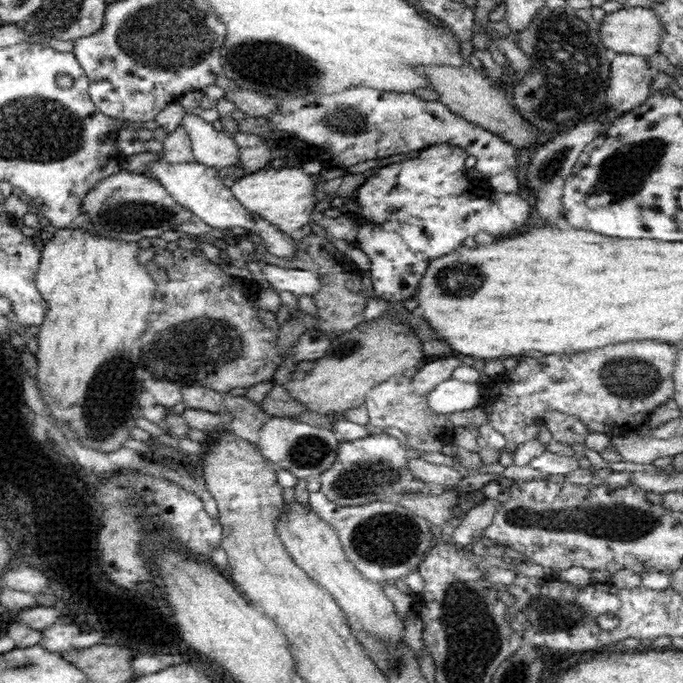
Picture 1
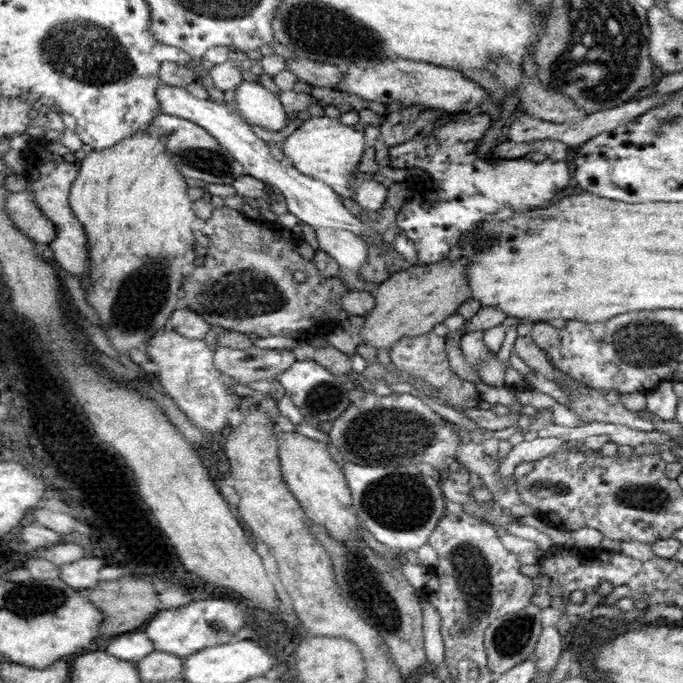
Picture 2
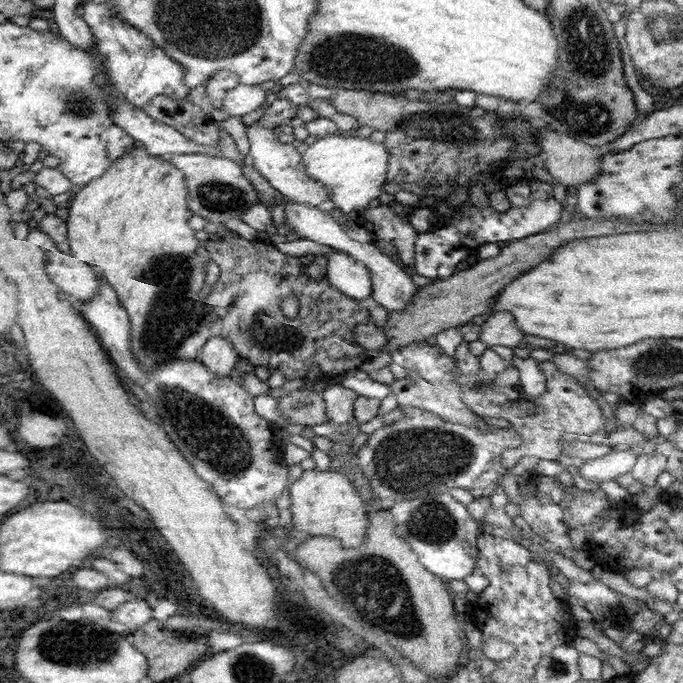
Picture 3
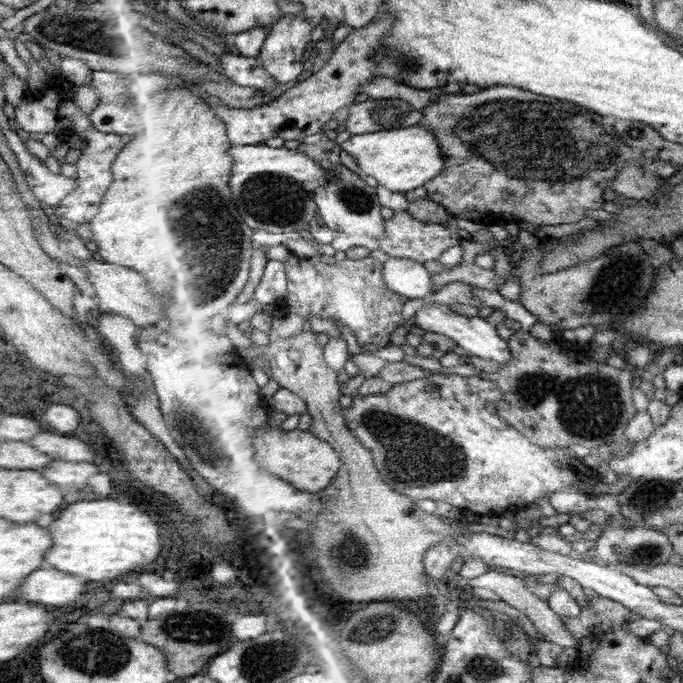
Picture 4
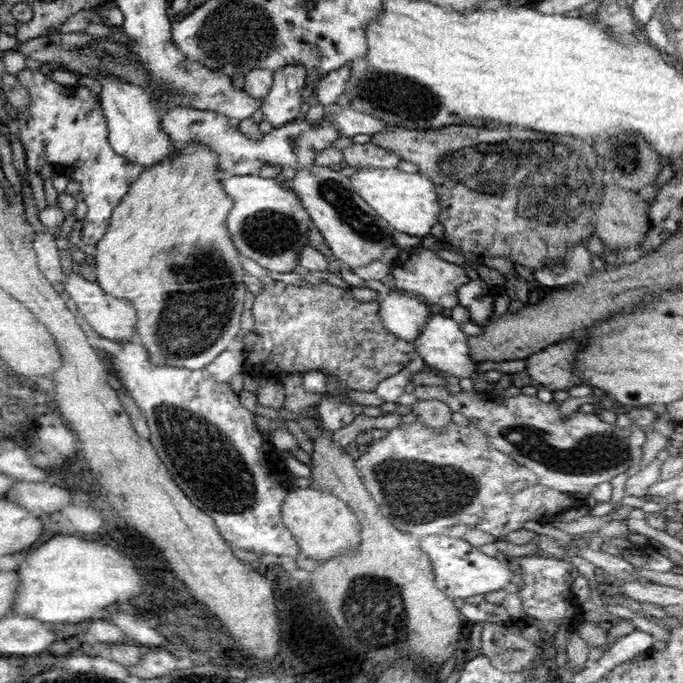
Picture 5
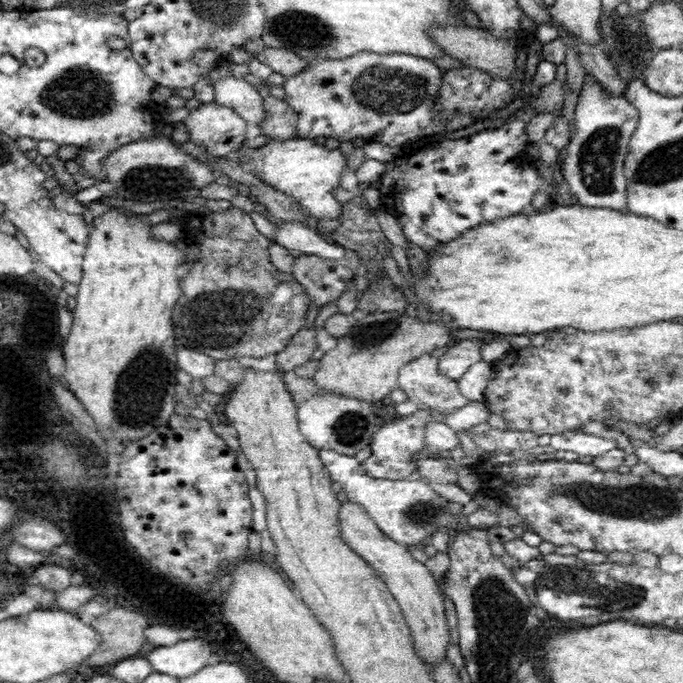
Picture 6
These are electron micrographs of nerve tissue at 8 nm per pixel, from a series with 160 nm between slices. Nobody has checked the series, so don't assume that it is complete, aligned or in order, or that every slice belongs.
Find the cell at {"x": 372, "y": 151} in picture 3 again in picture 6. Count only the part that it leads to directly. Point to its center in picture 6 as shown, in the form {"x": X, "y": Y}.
{"x": 310, "y": 172}

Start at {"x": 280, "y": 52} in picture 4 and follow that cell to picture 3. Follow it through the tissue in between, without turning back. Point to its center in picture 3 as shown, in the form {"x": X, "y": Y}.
{"x": 245, "y": 99}

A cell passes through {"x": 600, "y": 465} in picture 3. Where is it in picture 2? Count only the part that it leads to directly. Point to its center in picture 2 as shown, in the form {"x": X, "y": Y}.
{"x": 525, "y": 453}

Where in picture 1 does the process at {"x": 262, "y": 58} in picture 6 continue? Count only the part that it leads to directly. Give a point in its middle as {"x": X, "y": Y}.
{"x": 253, "y": 104}

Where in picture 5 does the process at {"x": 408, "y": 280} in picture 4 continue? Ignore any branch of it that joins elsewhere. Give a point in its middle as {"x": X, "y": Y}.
{"x": 404, "y": 317}

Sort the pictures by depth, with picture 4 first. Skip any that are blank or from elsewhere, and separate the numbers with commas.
4, 5, 3, 2, 1, 6

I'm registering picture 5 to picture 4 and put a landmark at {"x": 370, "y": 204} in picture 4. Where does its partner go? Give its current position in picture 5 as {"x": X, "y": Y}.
{"x": 394, "y": 244}

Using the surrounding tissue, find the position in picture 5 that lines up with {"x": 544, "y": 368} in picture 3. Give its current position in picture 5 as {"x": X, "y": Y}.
{"x": 581, "y": 418}

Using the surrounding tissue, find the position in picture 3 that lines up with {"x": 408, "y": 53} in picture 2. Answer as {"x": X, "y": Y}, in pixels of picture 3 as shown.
{"x": 412, "y": 69}

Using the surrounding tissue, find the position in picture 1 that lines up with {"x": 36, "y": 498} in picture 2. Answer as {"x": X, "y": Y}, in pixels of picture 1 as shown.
{"x": 31, "y": 562}

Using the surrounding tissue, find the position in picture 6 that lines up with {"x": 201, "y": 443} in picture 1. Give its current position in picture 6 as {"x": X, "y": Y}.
{"x": 242, "y": 411}

